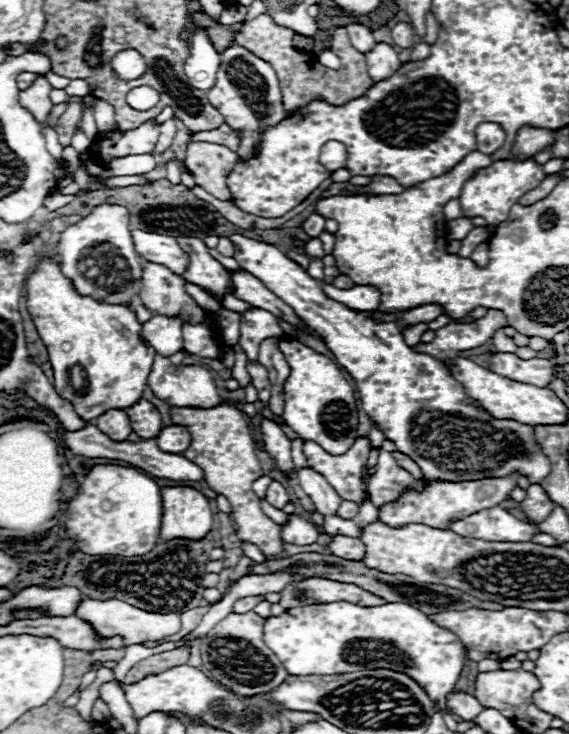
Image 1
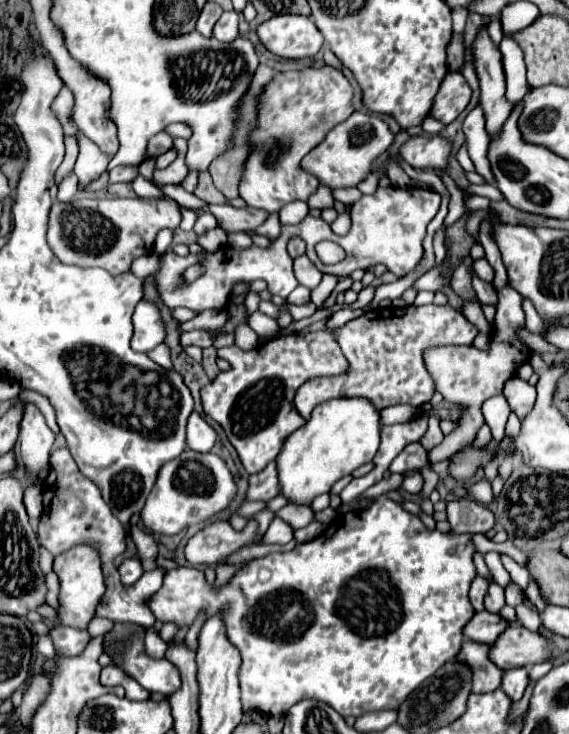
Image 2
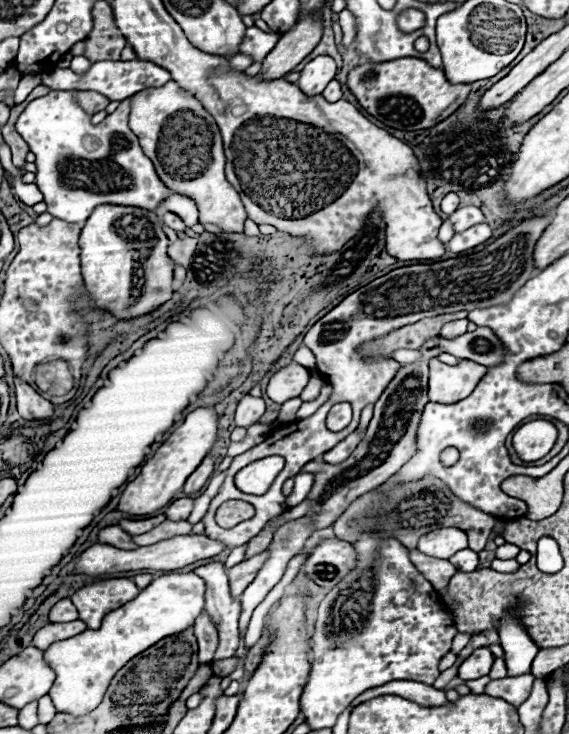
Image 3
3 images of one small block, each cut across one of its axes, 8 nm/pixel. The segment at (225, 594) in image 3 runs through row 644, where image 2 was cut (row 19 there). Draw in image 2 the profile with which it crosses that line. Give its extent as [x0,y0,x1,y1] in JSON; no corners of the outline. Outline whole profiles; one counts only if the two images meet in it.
[214,12,238,42]

